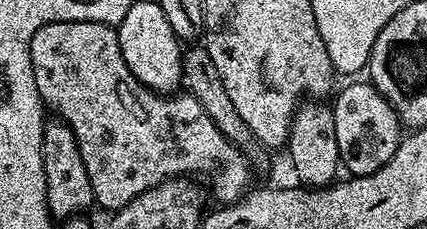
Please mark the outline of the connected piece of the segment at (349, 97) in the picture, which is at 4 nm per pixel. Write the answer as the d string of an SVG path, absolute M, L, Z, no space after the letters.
M360 81L349 82L352 83L349 87L342 88L336 103L331 104L340 162L343 170L348 170L347 174L352 177L369 175L386 165L402 138L402 124L386 97L382 97L382 93L378 93L371 82L356 82Z

